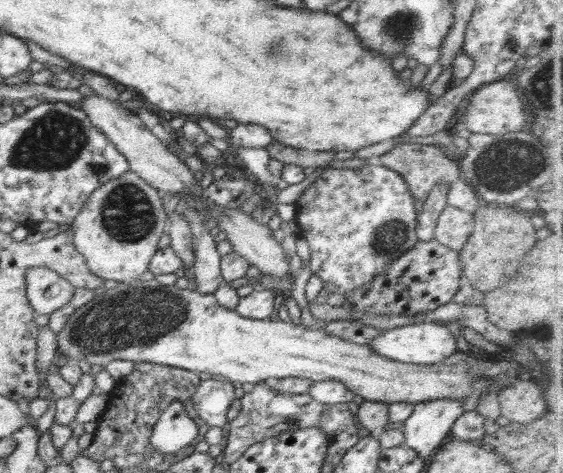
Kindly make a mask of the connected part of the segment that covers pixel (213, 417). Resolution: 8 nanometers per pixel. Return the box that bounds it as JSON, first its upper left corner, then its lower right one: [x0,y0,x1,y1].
[192,378,235,428]

